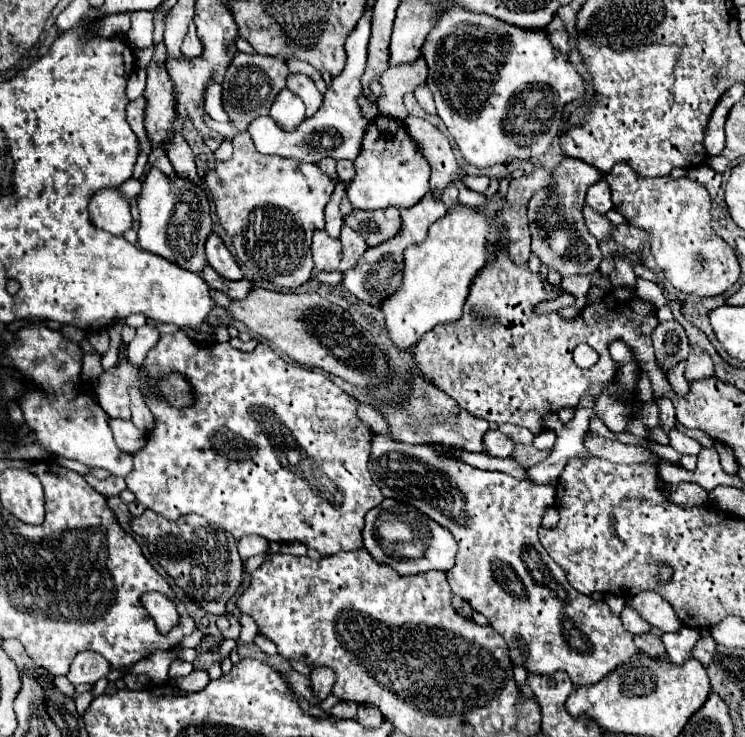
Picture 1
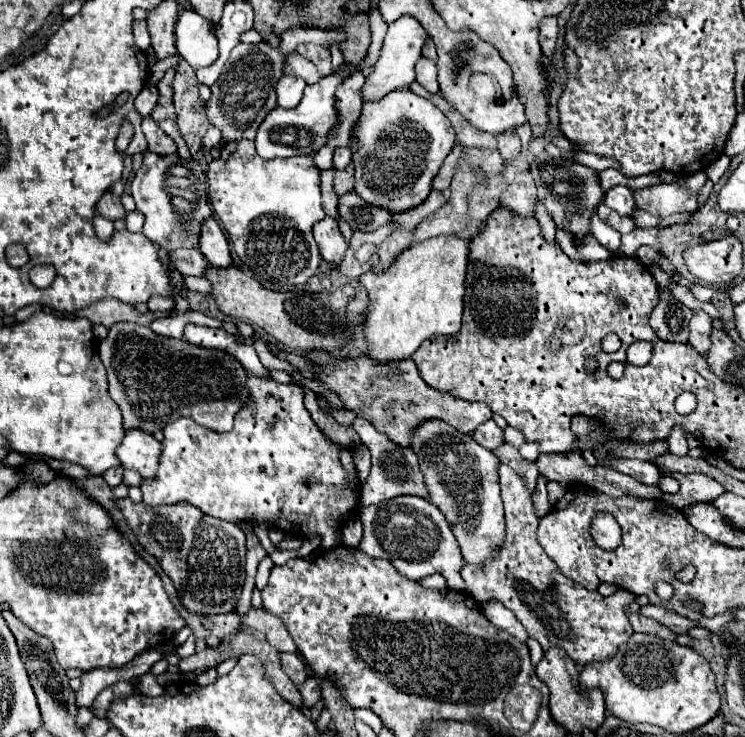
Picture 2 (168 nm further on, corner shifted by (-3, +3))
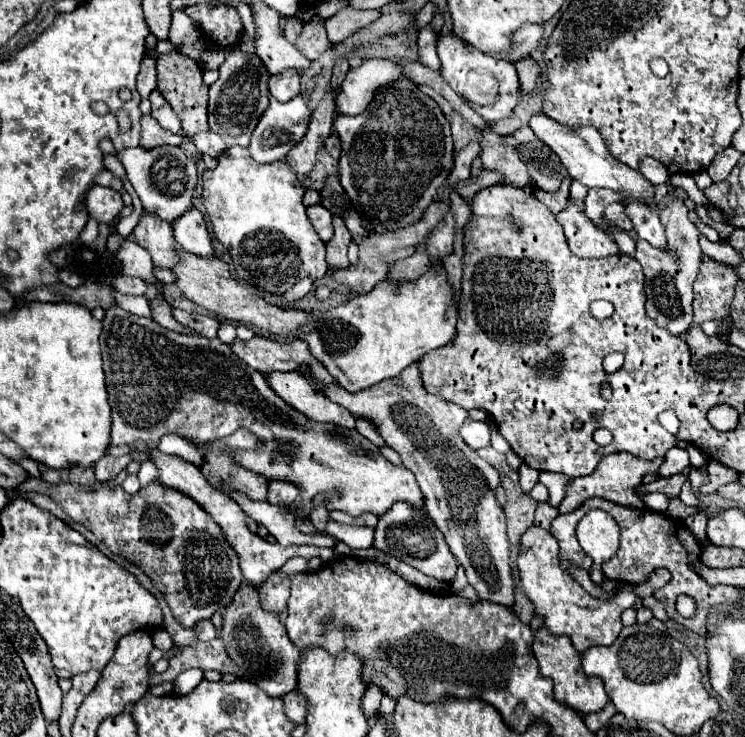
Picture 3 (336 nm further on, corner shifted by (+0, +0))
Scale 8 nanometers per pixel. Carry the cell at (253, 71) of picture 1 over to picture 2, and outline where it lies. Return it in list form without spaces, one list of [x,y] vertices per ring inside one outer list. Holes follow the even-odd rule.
[[[293,27],[281,35],[281,47],[273,49],[265,43],[255,43],[255,45],[245,45],[239,43],[219,79],[211,85],[211,97],[205,103],[207,119],[211,125],[215,125],[223,133],[223,141],[239,141],[239,139],[253,139],[257,127],[265,119],[265,115],[277,107],[277,95],[275,95],[275,85],[279,77],[283,75],[283,63],[285,63],[285,53],[295,51],[299,43],[331,43],[339,41],[339,35],[335,31],[325,31],[325,29],[309,29],[309,27]]]

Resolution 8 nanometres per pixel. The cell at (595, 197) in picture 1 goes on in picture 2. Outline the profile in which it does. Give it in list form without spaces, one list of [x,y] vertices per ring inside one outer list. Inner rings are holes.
[[[613,187],[605,193],[605,201],[611,209],[615,209],[619,215],[633,215],[637,211],[637,205],[635,205],[635,199],[633,199],[633,193],[631,189],[627,187]]]

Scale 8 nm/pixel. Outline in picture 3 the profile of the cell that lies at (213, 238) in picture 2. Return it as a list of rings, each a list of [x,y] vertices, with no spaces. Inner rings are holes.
[[[192,208],[190,212],[186,212],[184,216],[180,216],[174,226],[174,238],[176,242],[190,254],[196,256],[212,256],[214,254],[214,246],[212,246],[212,238],[206,226],[206,220],[202,216],[200,210]]]

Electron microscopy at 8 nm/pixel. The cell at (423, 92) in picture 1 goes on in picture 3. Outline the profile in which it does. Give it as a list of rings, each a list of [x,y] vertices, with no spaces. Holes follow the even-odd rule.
[[[426,26],[418,34],[418,62],[430,70],[440,70],[440,60],[436,56],[436,38],[432,26]]]

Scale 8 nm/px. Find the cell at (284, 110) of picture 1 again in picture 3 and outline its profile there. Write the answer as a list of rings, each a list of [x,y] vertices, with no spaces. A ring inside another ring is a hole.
[[[286,70],[282,74],[270,76],[270,94],[278,102],[288,102],[300,94],[300,74],[294,70]]]

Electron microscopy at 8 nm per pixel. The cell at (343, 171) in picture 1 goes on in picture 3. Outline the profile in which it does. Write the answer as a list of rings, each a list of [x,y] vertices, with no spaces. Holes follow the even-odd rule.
[[[330,134],[326,140],[324,140],[324,148],[326,148],[326,152],[332,156],[332,158],[340,158],[340,140],[338,140],[338,136],[336,134]]]

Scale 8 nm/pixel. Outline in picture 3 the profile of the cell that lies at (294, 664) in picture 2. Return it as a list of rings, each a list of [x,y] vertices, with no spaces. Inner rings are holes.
[[[240,586],[234,594],[232,604],[224,608],[222,640],[228,648],[230,658],[242,668],[246,680],[250,678],[250,682],[254,682],[270,696],[284,696],[290,690],[296,690],[300,650],[290,642],[282,620],[276,614],[264,612],[260,608],[258,590],[254,586]]]

